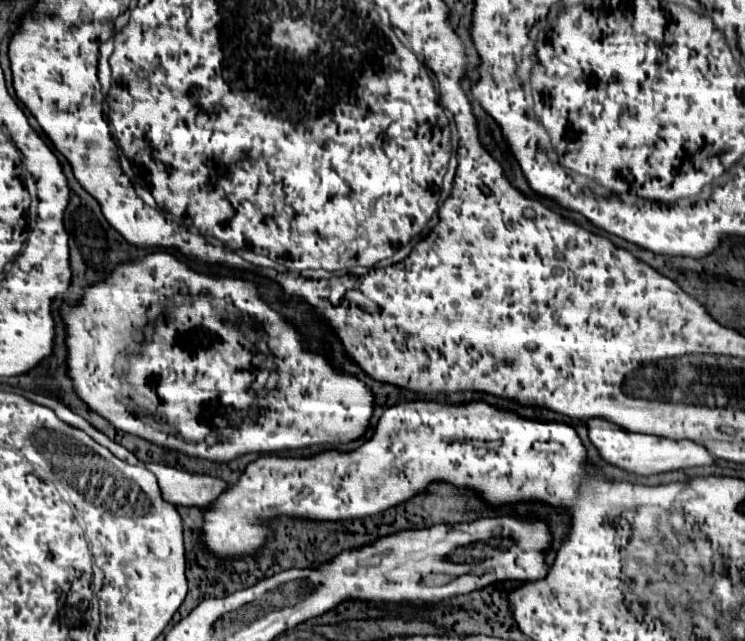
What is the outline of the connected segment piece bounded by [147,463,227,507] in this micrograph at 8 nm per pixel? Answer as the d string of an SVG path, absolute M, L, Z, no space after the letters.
M147 463L147 469L157 477L163 501L167 499L171 505L205 507L207 503L215 501L223 489L227 489L227 483L219 479L181 473L159 463Z

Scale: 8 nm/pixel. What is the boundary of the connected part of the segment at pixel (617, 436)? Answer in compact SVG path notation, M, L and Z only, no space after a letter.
M601 417L587 419L587 427L589 427L589 439L599 449L601 457L607 463L633 471L637 475L653 475L653 473L661 473L661 471L687 469L687 467L697 467L697 465L713 465L717 461L707 451L707 447L703 447L703 443L697 443L697 441L631 433L627 429L619 429L619 425L611 423L611 421L603 421Z

